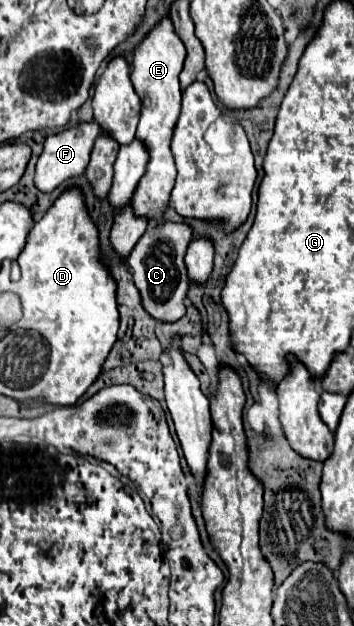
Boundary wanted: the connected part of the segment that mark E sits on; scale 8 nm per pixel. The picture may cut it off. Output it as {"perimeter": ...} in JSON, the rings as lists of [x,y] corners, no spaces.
{"perimeter":[[[163,16],[133,50],[131,82],[135,84],[135,92],[139,94],[141,106],[143,106],[139,126],[137,126],[137,138],[145,142],[151,154],[147,172],[139,180],[137,190],[133,194],[133,210],[135,214],[147,216],[153,222],[157,220],[157,214],[165,210],[169,202],[169,194],[175,184],[175,176],[177,176],[169,144],[171,144],[173,126],[177,122],[179,106],[181,106],[179,72],[183,68],[183,60],[185,60],[185,48],[179,36],[175,36],[175,26],[171,24],[169,16]]]}

